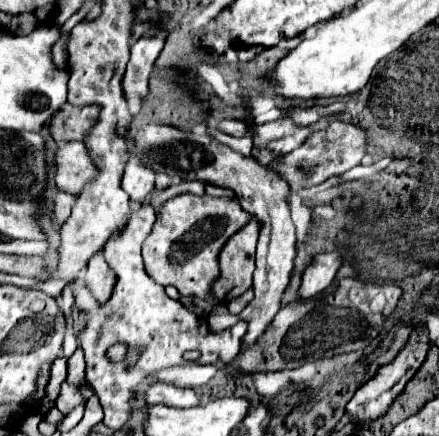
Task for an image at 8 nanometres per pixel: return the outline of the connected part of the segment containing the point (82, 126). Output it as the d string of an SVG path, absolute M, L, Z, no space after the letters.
M65 103L49 123L51 137L57 143L83 141L83 137L87 137L87 133L91 131L91 125L95 125L97 115L99 115L99 107L95 105L75 107Z

